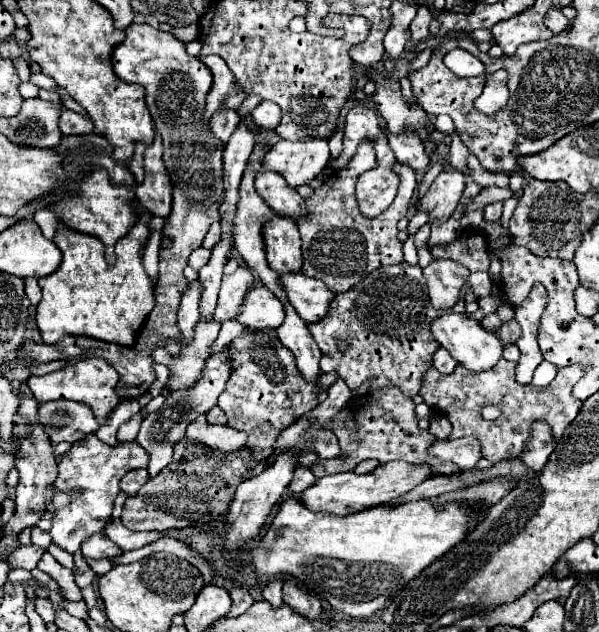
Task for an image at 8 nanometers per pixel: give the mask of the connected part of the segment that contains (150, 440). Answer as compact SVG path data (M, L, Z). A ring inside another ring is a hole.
M225 346L221 352L217 352L217 354L213 354L209 358L209 366L205 366L205 374L203 374L201 382L197 382L197 386L193 386L189 390L173 390L165 398L165 402L163 402L163 406L159 410L155 410L155 412L145 416L145 420L141 424L141 430L137 434L137 442L145 450L149 450L151 460L149 460L147 470L149 470L151 478L155 474L159 474L159 470L163 470L173 460L173 448L185 436L185 430L187 430L189 422L195 420L199 414L209 412L213 406L217 406L217 398L225 390L225 384L227 384L231 372L233 372L231 358L229 358L231 352L229 350L231 350L231 346Z

